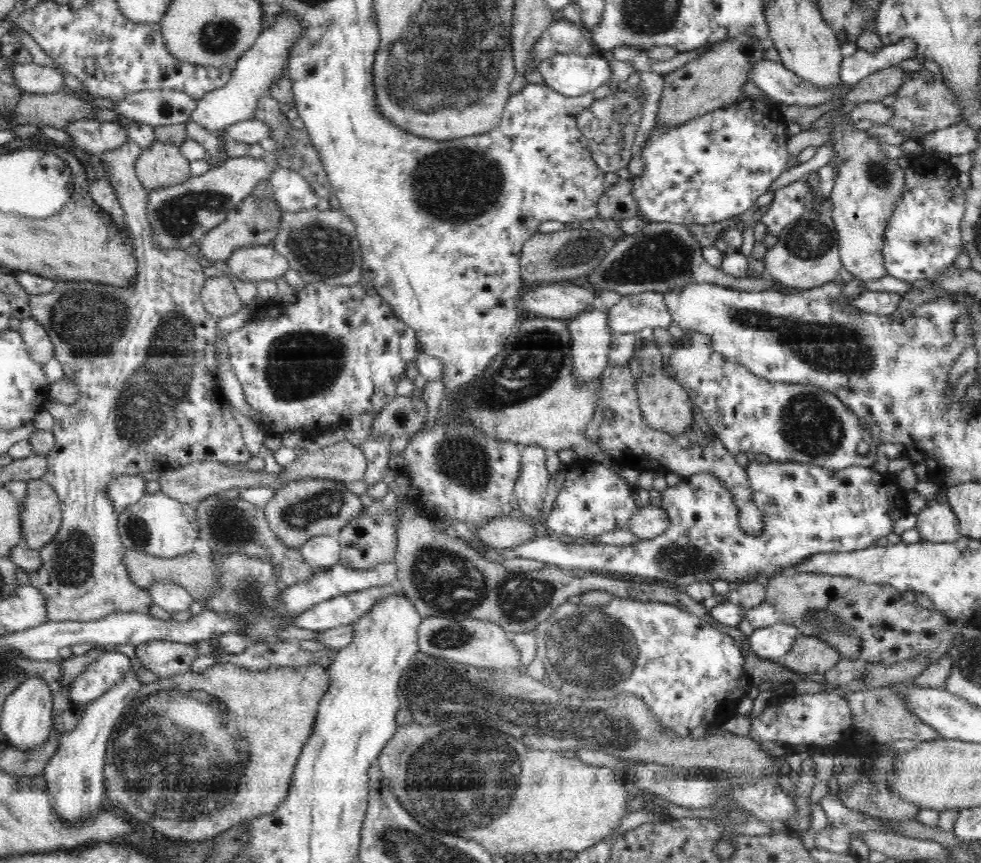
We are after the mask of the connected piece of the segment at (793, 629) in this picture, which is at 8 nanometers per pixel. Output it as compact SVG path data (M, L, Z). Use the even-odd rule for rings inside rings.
M782 622L758 628L748 636L750 651L763 659L780 660L786 652L790 652L794 640L803 635L803 632L798 631L798 627Z

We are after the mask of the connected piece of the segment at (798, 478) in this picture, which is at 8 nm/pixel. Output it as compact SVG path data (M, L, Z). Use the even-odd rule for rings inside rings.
M767 459L749 462L746 466L748 481L754 504L763 516L762 536L751 536L741 530L738 524L738 509L732 494L714 474L702 472L689 475L675 486L661 492L661 508L668 515L668 530L652 539L644 539L630 546L610 546L610 544L562 543L553 537L535 536L530 542L511 549L498 549L486 543L469 543L478 554L491 560L501 561L508 558L532 558L538 562L556 565L563 570L573 568L586 569L589 572L604 572L618 578L620 574L636 574L642 578L652 578L657 582L670 582L684 589L694 582L714 582L725 580L734 583L736 580L748 583L756 576L772 576L778 570L794 568L808 560L814 554L822 552L854 552L872 547L874 542L893 532L898 518L911 514L908 511L906 496L908 491L900 487L896 473L888 473L883 478L879 472L870 467L851 467L838 471L830 471L815 465L798 462L773 462Z

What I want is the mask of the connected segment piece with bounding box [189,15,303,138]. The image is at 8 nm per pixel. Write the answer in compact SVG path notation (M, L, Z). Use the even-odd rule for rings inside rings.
M280 15L277 17L274 24L270 28L264 28L252 44L253 46L242 54L230 80L222 88L208 92L204 98L197 101L189 120L201 124L215 136L224 138L225 130L231 124L254 119L258 101L268 94L274 82L286 77L290 50L294 48L293 44L298 40L302 31L303 28L295 16Z

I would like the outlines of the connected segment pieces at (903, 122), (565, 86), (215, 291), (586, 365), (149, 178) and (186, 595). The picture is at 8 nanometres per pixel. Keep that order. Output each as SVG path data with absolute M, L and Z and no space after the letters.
M925 60L923 69L933 73L932 79L924 81L921 71L907 72L904 84L895 94L896 100L893 105L893 115L889 118L888 124L898 130L906 132L908 138L921 143L922 138L930 132L948 128L952 124L962 123L962 107L956 103L954 91L944 83L944 75L940 71L940 66L932 60Z
M556 54L536 69L551 90L564 96L582 96L584 92L607 86L612 70L610 57L598 54Z
M226 276L206 278L200 291L200 298L206 311L216 320L227 315L234 315L243 307L236 289Z
M595 305L580 316L567 319L566 323L571 341L573 377L579 384L590 384L601 378L609 365L612 334L608 328L607 311Z
M156 140L140 153L135 173L148 190L182 184L192 176L190 161L181 153L179 145Z
M171 580L166 582L154 582L148 593L154 604L170 612L184 612L189 609L196 609L193 596L181 586L174 584Z

